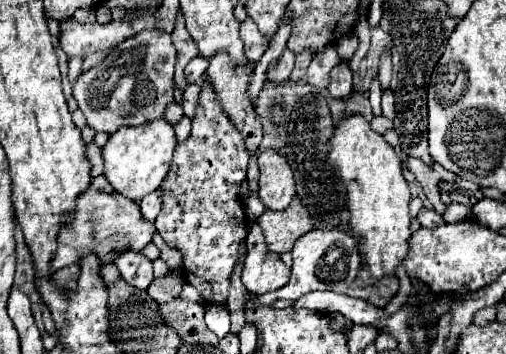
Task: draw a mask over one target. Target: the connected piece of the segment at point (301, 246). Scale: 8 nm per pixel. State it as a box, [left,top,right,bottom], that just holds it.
[253,229,359,305]

